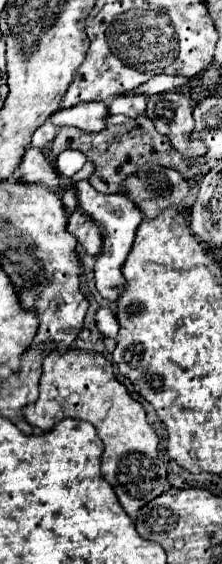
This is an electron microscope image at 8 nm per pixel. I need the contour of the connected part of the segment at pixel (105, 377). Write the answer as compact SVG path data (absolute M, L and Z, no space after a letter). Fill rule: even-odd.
M56 349L44 357L44 371L40 379L40 397L24 407L26 421L40 429L52 431L64 418L90 421L104 441L102 475L114 487L124 511L138 517L138 511L166 491L166 471L158 455L158 435L146 423L144 407L134 401L126 387L114 377L112 363L106 357L70 349L58 353Z

